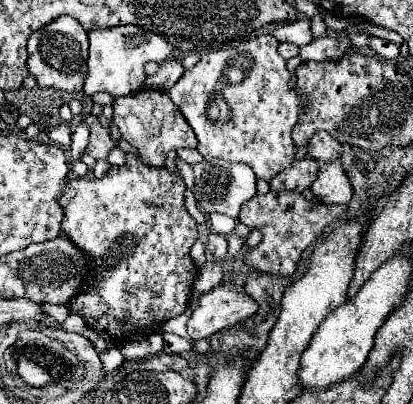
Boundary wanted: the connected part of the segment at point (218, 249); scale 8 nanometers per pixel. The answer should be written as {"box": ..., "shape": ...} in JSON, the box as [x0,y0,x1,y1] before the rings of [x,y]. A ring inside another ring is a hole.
{"box":[207,233,227,259],"shape":[[[217,233],[209,235],[209,239],[207,239],[207,249],[209,249],[217,259],[225,257],[225,255],[227,255],[227,237],[225,237],[225,235],[217,235]]]}

